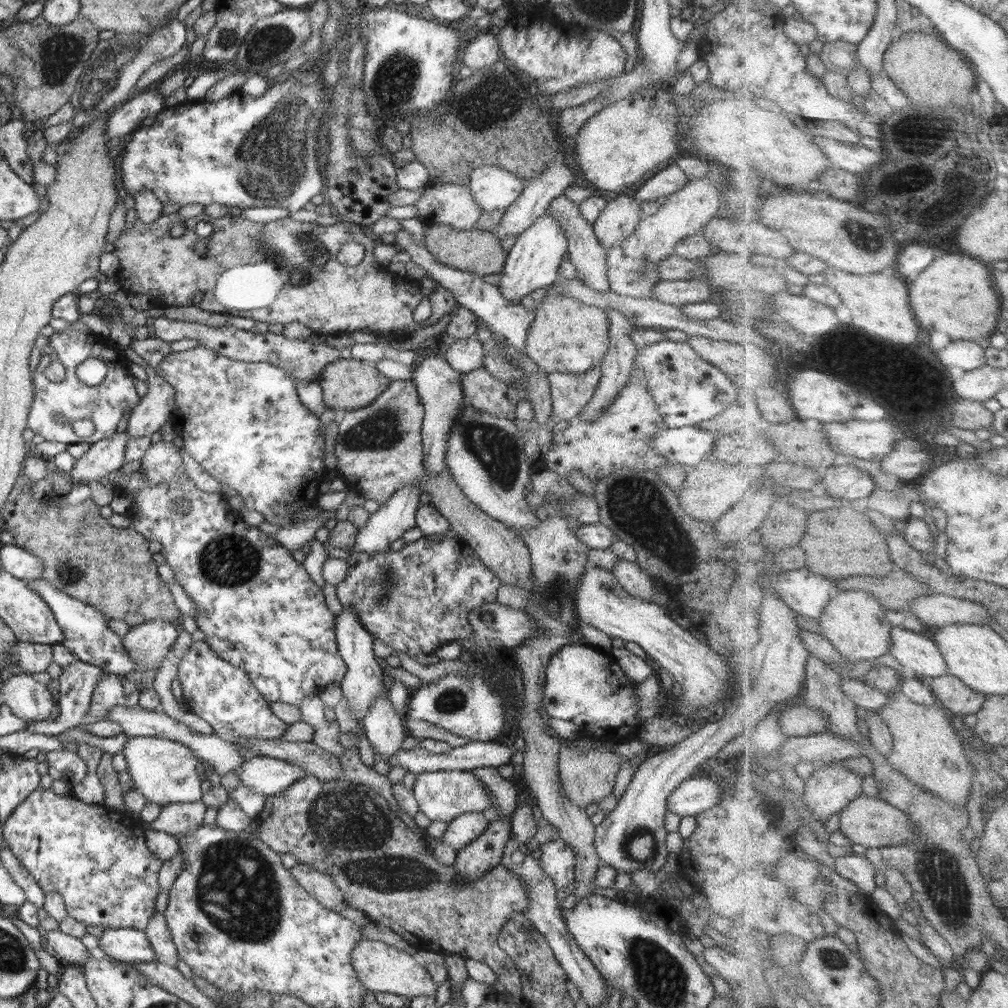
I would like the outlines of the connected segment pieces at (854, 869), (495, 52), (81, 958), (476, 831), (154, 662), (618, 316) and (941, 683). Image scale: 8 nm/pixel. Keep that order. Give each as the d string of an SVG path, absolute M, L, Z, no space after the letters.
M853 855L836 857L835 870L842 876L852 881L861 889L861 893L874 894L878 888L876 876L880 870L866 857L866 855Z
M477 32L466 42L464 49L462 62L472 71L486 69L503 58L499 50L499 42L490 32L484 34Z
M59 929L48 932L45 936L45 943L52 946L56 952L55 958L68 968L81 967L88 959L88 948L78 938L61 932Z
M468 812L448 823L441 840L458 851L476 840L486 830L490 817L480 812Z
M151 620L144 624L131 627L128 633L122 639L122 646L135 664L135 671L128 676L134 680L133 684L145 691L142 685L153 685L158 664L162 663L166 656L171 655L172 646L176 642L180 625L177 623L166 622L165 620Z
M609 308L605 310L608 313L609 320L609 349L606 351L604 358L601 360L599 367L601 368L601 379L597 384L592 400L586 404L586 408L578 414L582 421L588 421L590 418L598 417L606 407L610 407L610 403L614 401L614 397L629 382L635 368L635 354L638 346L630 337L630 332L636 328L621 312Z
M944 675L933 680L932 688L942 706L956 714L977 714L987 701L987 695L968 686L959 676Z

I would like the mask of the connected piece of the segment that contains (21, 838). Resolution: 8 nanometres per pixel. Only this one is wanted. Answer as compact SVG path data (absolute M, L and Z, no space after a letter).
M38 788L28 795L28 798L19 804L13 813L1 823L3 827L3 837L10 847L12 854L22 863L22 866L28 872L36 883L44 890L44 893L62 893L64 897L64 905L66 905L67 914L74 920L87 926L103 926L104 929L132 928L138 931L144 931L149 924L150 919L155 914L155 901L160 892L160 884L158 883L159 870L162 861L150 852L144 841L144 828L142 822L138 819L128 817L125 812L117 812L109 810L106 806L92 803L88 804L73 795L56 795L52 789Z

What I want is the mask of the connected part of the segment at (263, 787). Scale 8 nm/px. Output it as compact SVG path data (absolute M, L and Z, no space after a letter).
M253 755L237 770L242 786L247 786L266 797L280 794L306 774L303 768L285 760Z

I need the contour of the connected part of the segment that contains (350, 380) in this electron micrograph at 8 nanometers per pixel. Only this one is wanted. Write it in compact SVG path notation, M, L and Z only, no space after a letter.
M340 358L322 369L318 381L323 388L324 405L328 409L352 411L370 405L386 390L391 379L384 376L374 364L353 358Z

